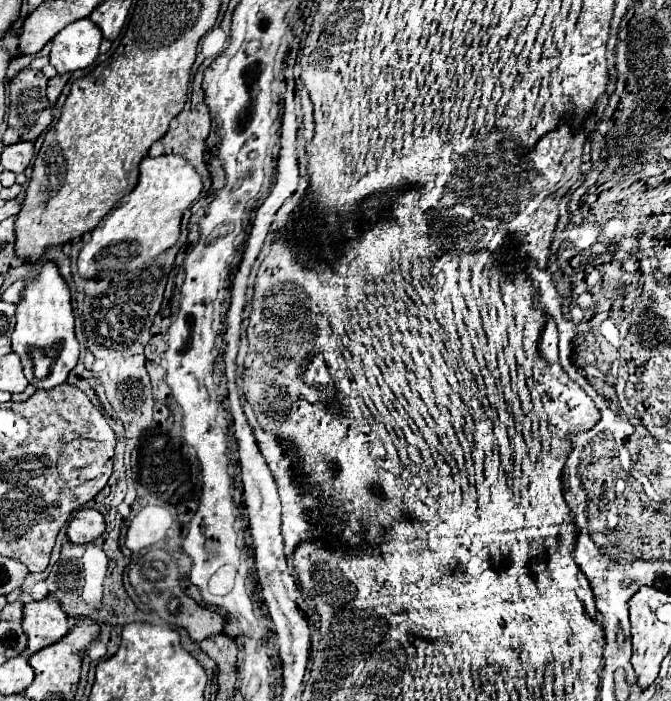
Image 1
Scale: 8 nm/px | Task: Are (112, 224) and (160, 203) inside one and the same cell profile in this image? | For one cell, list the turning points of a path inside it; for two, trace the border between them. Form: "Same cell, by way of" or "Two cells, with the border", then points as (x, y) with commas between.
Same cell, by way of (150, 205)

